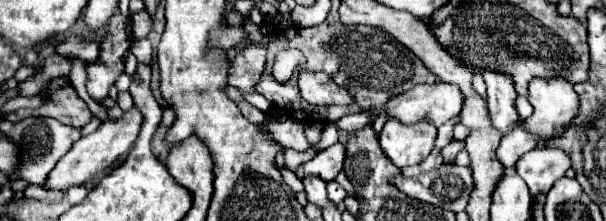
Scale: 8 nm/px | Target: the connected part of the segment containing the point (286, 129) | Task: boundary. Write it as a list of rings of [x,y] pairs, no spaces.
[[[266,117],[266,127],[272,131],[274,139],[278,139],[278,143],[284,147],[290,147],[296,151],[306,151],[310,147],[310,143],[306,141],[302,123],[298,123],[294,119],[286,119],[284,123],[280,123],[272,117]]]

